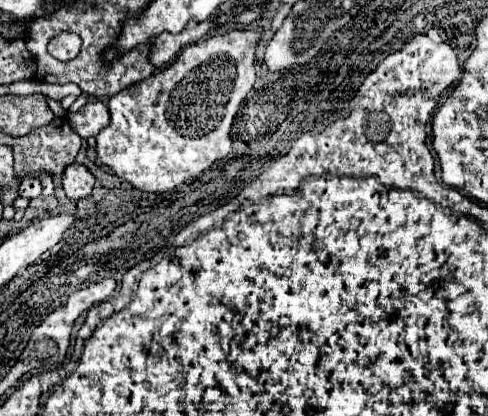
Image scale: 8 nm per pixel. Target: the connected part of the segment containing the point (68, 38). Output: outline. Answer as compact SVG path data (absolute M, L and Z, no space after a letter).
M60 32L58 36L54 36L48 42L48 52L54 58L58 58L58 60L70 60L70 58L76 58L78 56L80 46L82 46L82 42L80 42L80 36L78 34Z

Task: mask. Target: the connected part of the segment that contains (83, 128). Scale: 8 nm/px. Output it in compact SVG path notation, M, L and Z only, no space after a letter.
M102 100L86 104L76 114L68 114L68 122L70 122L70 126L74 126L78 136L96 137L103 128L110 124L108 104Z

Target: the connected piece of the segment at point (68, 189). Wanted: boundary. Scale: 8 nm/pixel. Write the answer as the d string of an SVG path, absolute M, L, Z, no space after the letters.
M72 162L66 166L66 170L62 174L62 188L64 188L66 196L72 200L86 198L94 188L94 174L86 166Z

